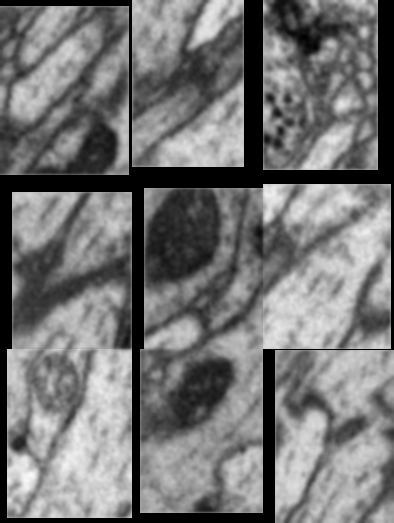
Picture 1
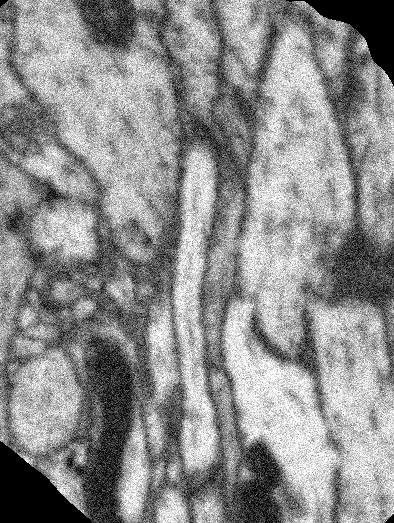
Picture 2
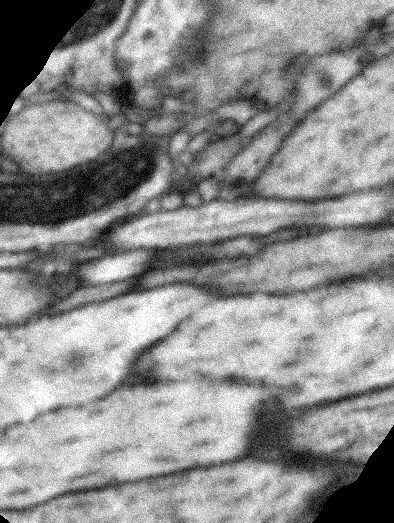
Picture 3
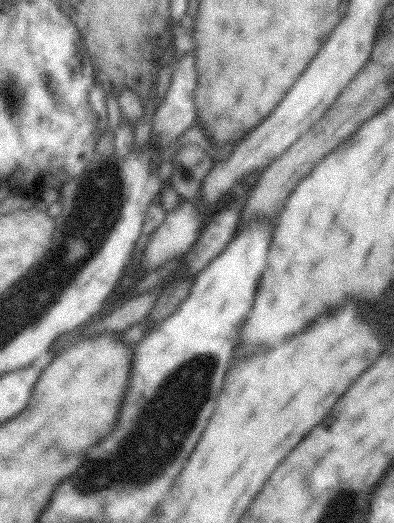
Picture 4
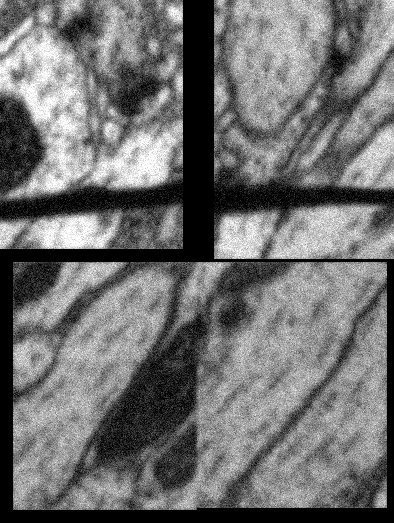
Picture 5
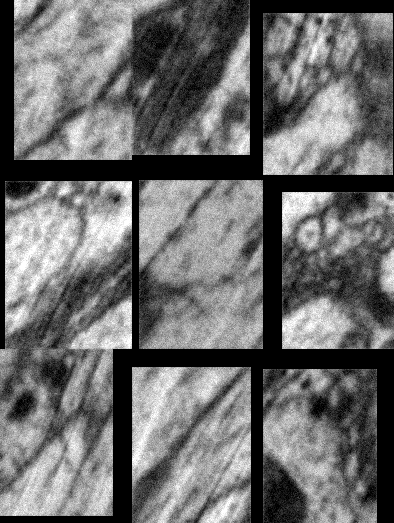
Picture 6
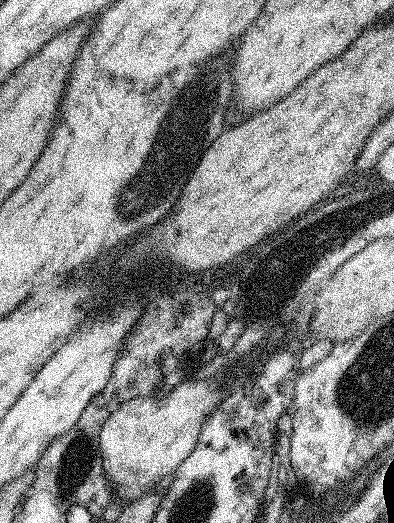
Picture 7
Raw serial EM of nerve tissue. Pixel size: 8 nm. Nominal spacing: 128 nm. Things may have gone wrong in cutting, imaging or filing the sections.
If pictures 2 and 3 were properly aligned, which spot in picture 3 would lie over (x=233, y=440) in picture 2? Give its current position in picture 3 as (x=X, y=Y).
(x=16, y=325)

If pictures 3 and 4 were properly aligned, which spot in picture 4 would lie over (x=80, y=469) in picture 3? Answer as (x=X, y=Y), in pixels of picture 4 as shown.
(x=230, y=497)

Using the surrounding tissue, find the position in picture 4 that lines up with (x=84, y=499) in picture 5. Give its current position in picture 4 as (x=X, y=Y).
(x=77, y=517)

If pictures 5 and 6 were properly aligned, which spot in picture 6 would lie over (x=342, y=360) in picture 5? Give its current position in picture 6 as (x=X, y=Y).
(x=204, y=411)

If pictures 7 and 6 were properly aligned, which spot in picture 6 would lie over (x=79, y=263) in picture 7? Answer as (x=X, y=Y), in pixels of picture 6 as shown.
(x=198, y=272)

